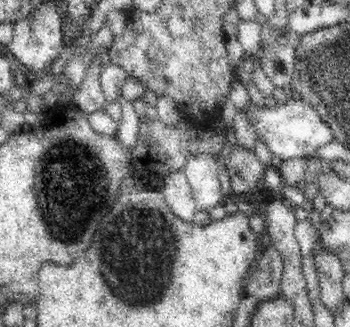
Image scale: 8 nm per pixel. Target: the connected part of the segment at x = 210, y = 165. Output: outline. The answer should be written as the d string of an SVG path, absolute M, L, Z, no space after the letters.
M207 153L191 155L183 166L189 179L196 210L207 212L223 204L224 196L218 173L218 164L214 156Z

